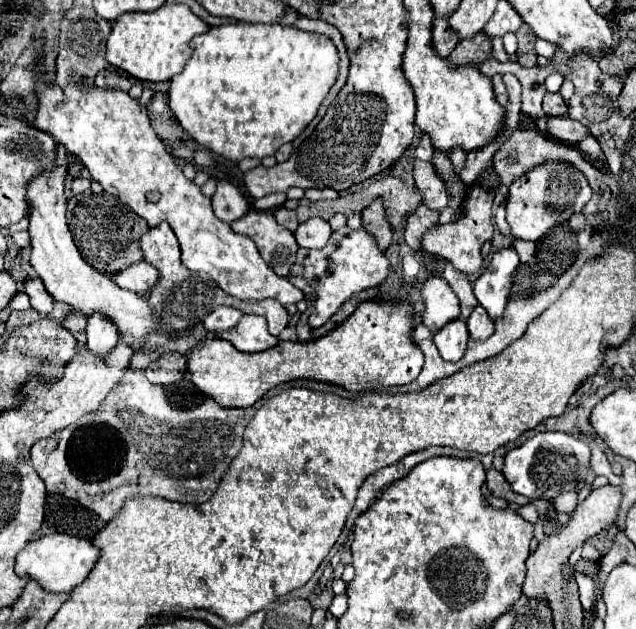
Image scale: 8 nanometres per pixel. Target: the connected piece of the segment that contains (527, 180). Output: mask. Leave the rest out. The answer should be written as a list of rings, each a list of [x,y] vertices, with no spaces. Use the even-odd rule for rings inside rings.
[[[554,160],[534,166],[512,182],[508,192],[508,206],[506,206],[506,220],[510,224],[512,236],[520,240],[538,240],[548,228],[558,222],[568,220],[574,212],[580,212],[592,196],[592,188],[586,176],[568,162]]]

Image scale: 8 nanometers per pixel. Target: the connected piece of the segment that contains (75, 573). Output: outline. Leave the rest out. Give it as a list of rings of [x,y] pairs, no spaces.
[[[48,534],[30,540],[24,546],[24,550],[16,556],[16,570],[20,576],[34,578],[48,592],[70,592],[86,580],[100,554],[102,550],[96,548],[90,538],[80,538],[72,534]]]

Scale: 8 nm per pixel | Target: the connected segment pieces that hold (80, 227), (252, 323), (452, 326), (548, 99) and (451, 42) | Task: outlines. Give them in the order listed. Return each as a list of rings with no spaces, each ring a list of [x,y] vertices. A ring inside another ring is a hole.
[[[106,192],[78,194],[74,198],[72,210],[68,212],[68,226],[82,258],[104,274],[114,274],[142,260],[142,250],[140,250],[138,240],[148,230],[146,220],[140,218],[132,208],[122,204],[118,198]]]
[[[242,316],[236,328],[224,332],[218,338],[232,342],[240,352],[264,352],[280,342],[276,336],[268,332],[266,318],[262,316]]]
[[[452,320],[448,322],[438,334],[434,334],[434,344],[440,350],[440,356],[448,362],[458,362],[464,352],[466,352],[466,344],[468,344],[468,328],[464,320]]]
[[[548,92],[544,96],[544,114],[546,116],[564,116],[568,112],[568,106],[560,94]]]
[[[450,16],[436,18],[434,30],[432,30],[434,32],[434,48],[438,48],[438,54],[442,54],[442,56],[448,56],[454,50],[454,46],[458,44],[458,36],[450,28],[448,20],[450,20]]]

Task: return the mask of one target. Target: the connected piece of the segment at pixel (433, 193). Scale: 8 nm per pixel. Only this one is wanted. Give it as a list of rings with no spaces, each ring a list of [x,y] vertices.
[[[414,160],[414,182],[422,192],[422,204],[434,210],[444,210],[448,204],[448,192],[444,182],[438,178],[432,162]]]

